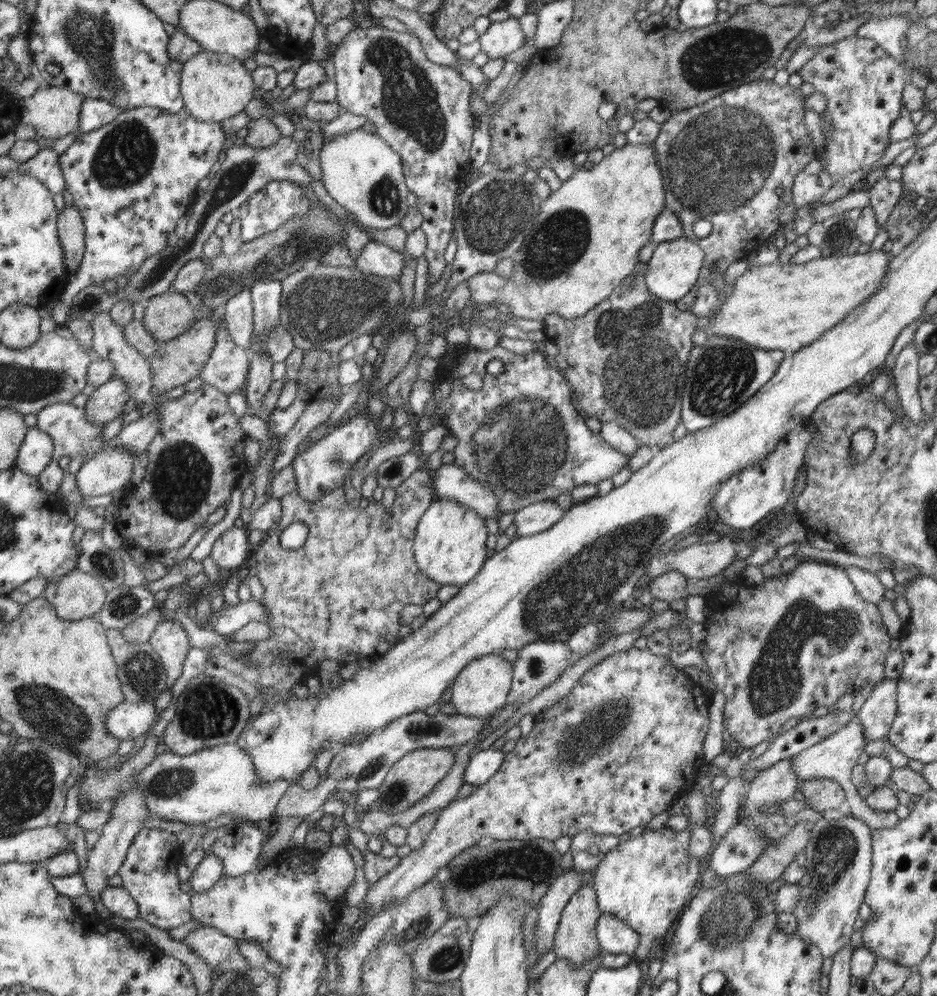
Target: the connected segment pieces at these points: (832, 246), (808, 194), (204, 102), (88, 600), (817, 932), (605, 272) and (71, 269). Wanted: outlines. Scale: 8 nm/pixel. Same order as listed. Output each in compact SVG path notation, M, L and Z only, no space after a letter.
M841 214L817 222L806 234L808 244L820 248L822 257L853 255L861 245L855 223Z
M814 158L795 176L791 202L797 209L818 204L833 185L834 180L823 170L821 163L819 158Z
M202 49L191 56L184 64L180 93L183 109L194 119L206 123L221 124L244 111L256 89L247 64L232 55Z
M76 568L68 573L66 577L62 577L60 581L48 583L42 596L47 602L52 604L54 612L56 612L56 616L60 620L78 621L82 618L93 617L94 614L101 611L102 605L107 598L107 591L104 590L102 585L94 577Z
M842 815L837 820L822 817L814 824L812 834L803 852L806 855L806 874L797 885L801 890L800 900L792 914L796 917L797 927L794 935L808 939L815 944L823 958L833 957L849 943L852 933L857 929L854 922L859 918L858 910L864 902L866 889L871 879L872 836L871 829L862 819Z
M626 144L623 148L614 148L613 152L604 155L602 161L594 165L591 169L578 169L574 171L571 177L568 177L560 186L560 188L551 193L541 204L540 213L538 214L535 226L523 238L523 245L520 250L512 256L514 260L514 272L510 279L504 279L497 273L480 273L467 278L468 288L470 289L470 300L481 307L486 307L490 302L498 300L502 304L506 304L509 308L509 314L514 318L522 318L526 320L541 320L546 315L558 313L562 318L573 319L581 317L583 314L593 309L599 302L608 298L614 289L621 284L624 278L634 273L634 268L639 262L639 252L643 246L646 246L651 241L652 229L660 212L665 209L664 206L665 192L662 180L661 170L658 168L658 163L654 155L654 148L652 145L642 144Z
M67 206L57 214L57 233L65 254L68 277L76 272L85 251L85 228L75 206Z

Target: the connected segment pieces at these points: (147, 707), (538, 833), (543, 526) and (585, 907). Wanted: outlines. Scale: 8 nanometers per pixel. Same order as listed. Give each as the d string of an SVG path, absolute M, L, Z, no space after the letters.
M122 701L107 712L104 726L120 740L138 738L145 734L159 720L154 702Z
M636 647L607 656L602 662L595 664L587 670L578 683L570 689L570 693L562 698L560 702L553 704L548 709L542 710L534 716L533 731L526 737L518 739L518 743L513 751L505 753L500 770L494 774L490 780L480 785L478 789L470 795L464 795L439 811L439 817L434 828L426 837L424 844L418 849L412 849L410 854L401 858L397 867L394 867L388 874L379 878L375 883L369 885L363 904L367 906L369 912L368 919L374 918L385 908L391 900L402 903L407 896L417 888L435 878L436 872L440 868L448 867L450 861L458 856L464 848L470 848L478 840L490 839L496 841L533 841L536 839L555 841L558 837L577 838L578 832L590 832L592 834L610 834L618 837L627 837L639 830L646 829L646 826L656 814L660 814L682 795L686 796L693 790L695 778L700 775L700 769L705 763L702 742L708 732L709 716L708 710L712 697L706 693L705 688L698 682L692 681L684 670L672 665L669 657L652 654L647 648L638 649Z
M540 501L517 510L514 515L513 524L517 526L516 534L520 537L532 536L539 532L548 530L564 516L565 510L555 501Z
M583 882L566 903L558 923L554 937L553 951L557 958L565 958L571 964L583 964L593 956L599 956L600 944L595 933L598 917L602 914L597 903L597 896L592 887L592 882Z

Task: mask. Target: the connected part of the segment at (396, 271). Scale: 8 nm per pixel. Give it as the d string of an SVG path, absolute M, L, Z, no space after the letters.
M368 241L360 256L355 259L355 266L363 273L398 280L405 267L405 260L401 252L396 252L378 241Z

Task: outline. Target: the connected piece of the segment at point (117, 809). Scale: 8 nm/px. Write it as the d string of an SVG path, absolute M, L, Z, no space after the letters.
M133 786L125 794L118 795L116 803L112 804L109 808L112 811L112 816L102 827L102 836L99 837L92 850L89 850L85 870L81 873L87 895L94 901L94 910L104 920L111 915L111 912L104 906L101 900L101 892L109 886L108 880L119 871L126 858L131 842L140 833L140 830L143 829L144 823L142 822L149 817L149 810L147 810L145 800L143 800L143 792L137 786Z

